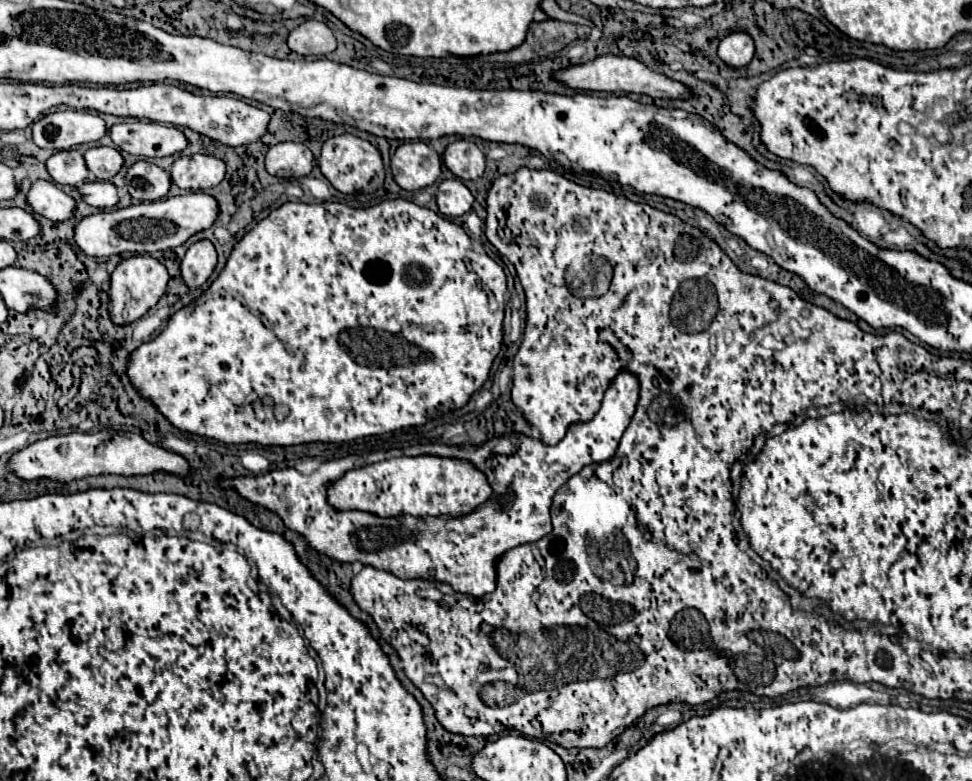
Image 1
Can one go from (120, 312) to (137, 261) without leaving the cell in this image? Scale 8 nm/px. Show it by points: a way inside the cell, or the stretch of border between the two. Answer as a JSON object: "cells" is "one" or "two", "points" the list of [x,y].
{"cells":"one","points":[[119,289],[126,281]]}

